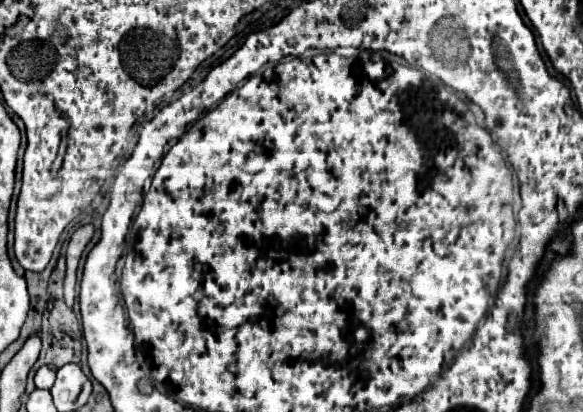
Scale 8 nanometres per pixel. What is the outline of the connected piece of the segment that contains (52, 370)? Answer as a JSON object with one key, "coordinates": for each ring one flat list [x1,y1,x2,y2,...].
{"coordinates":[[42,365,38,371,36,371,36,377,34,377,34,383,38,389,50,389,54,385,54,379,56,379,56,367,52,365]]}

